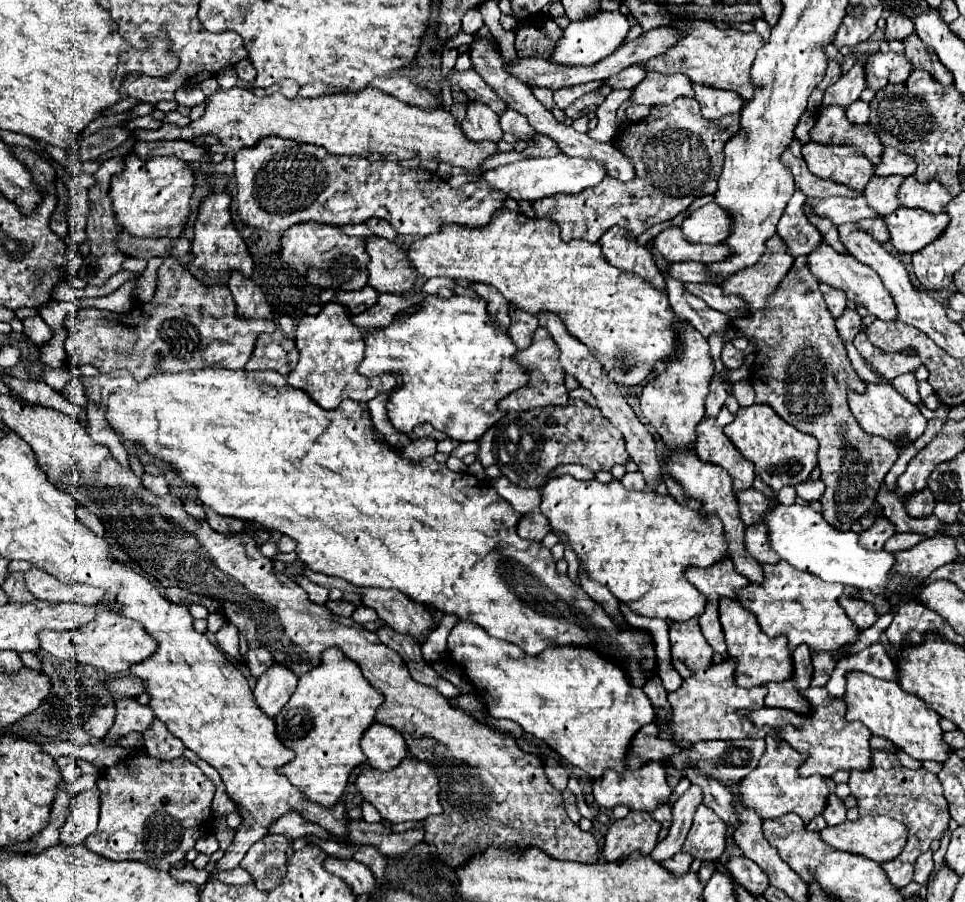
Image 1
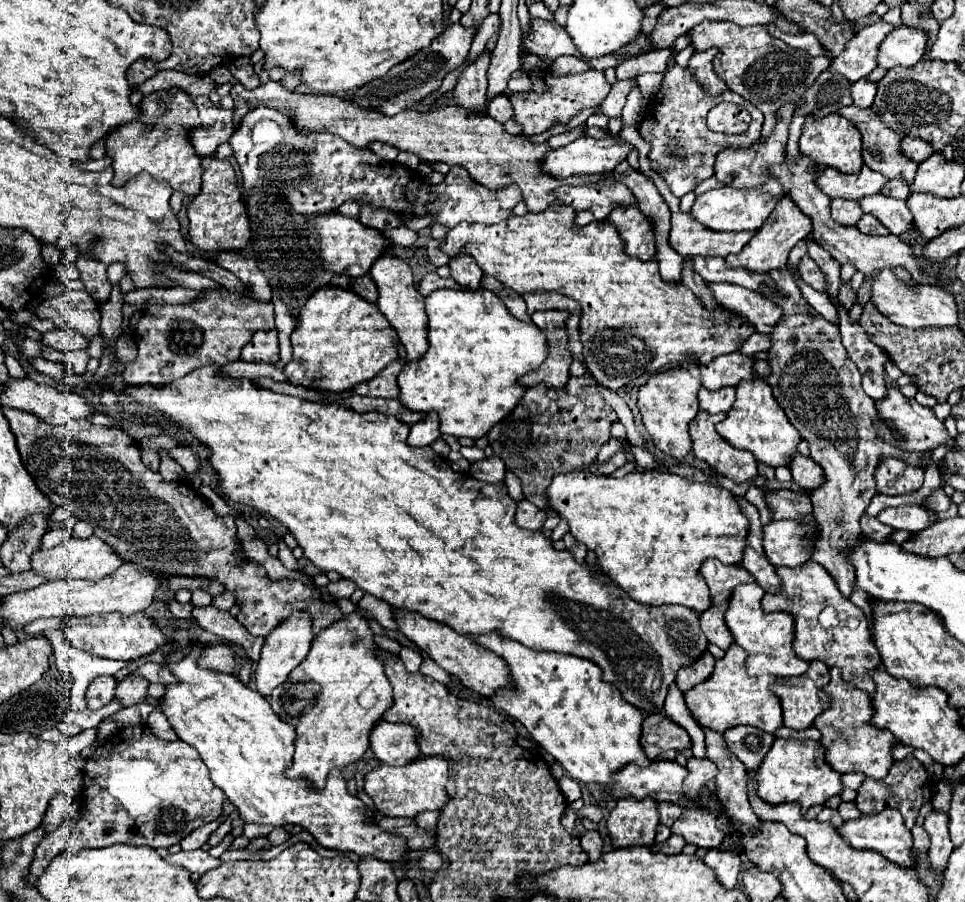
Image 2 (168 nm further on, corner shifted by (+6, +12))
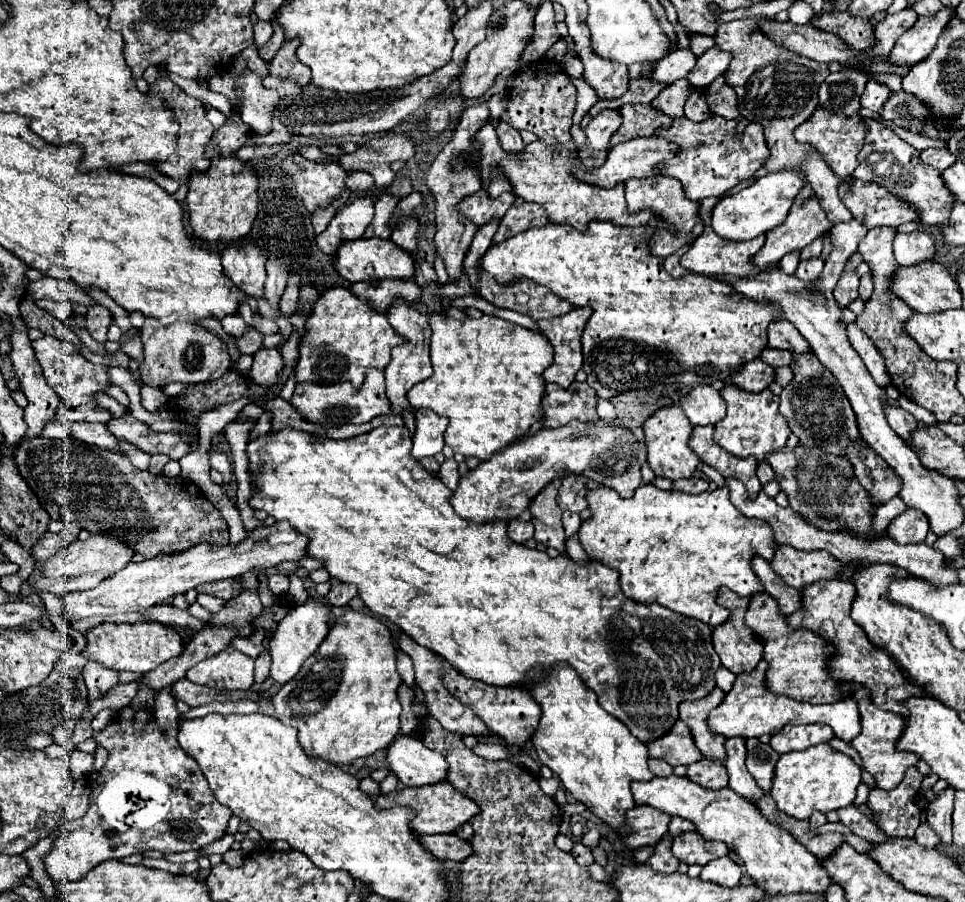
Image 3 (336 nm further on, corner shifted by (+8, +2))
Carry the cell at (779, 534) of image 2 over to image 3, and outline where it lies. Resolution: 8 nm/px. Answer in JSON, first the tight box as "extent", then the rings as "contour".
{"extent":[769,544,841,590],"contour":[[[785,544],[775,546],[775,554],[769,564],[783,582],[797,590],[805,584],[833,578],[833,570],[841,566],[841,562],[837,562],[829,552],[803,552]]]}

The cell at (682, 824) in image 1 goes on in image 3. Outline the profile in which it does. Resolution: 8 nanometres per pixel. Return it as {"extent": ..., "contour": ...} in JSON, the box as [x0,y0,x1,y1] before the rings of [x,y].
{"extent":[687,758,729,790],"contour":[[[705,758],[687,766],[687,778],[699,786],[705,786],[707,790],[725,788],[729,780],[725,766],[717,766],[717,762],[705,762]]]}

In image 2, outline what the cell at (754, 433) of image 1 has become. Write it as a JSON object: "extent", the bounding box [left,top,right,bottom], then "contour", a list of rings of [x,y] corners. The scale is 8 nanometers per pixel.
{"extent":[717,378,801,468],"contour":[[[753,378],[739,382],[735,390],[737,390],[737,400],[733,408],[727,412],[727,418],[717,424],[717,432],[731,446],[753,452],[753,456],[763,464],[769,464],[773,468],[787,466],[789,456],[797,450],[797,444],[801,442],[801,436],[791,426],[785,412],[779,408],[777,400],[773,398],[771,386],[763,378]]]}

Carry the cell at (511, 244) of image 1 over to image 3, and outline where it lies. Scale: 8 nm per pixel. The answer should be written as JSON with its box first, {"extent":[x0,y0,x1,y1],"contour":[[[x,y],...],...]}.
{"extent":[481,220,781,400],"contour":[[[603,220],[589,222],[585,232],[573,230],[573,226],[567,224],[533,226],[499,244],[491,244],[481,258],[481,268],[503,286],[527,278],[549,288],[573,306],[589,306],[593,310],[581,344],[587,384],[595,388],[599,398],[609,400],[621,392],[657,384],[713,384],[719,390],[735,366],[751,362],[767,348],[767,326],[773,318],[781,318],[781,314],[777,306],[741,298],[729,284],[721,284],[709,276],[689,274],[681,280],[673,280],[663,268],[663,260],[649,254],[649,236],[649,226],[623,228]]]}

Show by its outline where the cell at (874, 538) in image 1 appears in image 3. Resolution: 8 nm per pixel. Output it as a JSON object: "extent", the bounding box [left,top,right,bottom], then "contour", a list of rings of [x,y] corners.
{"extent":[887,508,929,544],"contour":[[[907,508],[905,512],[901,512],[895,520],[891,520],[891,524],[887,528],[887,534],[897,544],[923,542],[927,532],[929,532],[929,522],[927,522],[925,514],[921,514],[919,510],[913,510],[913,508]]]}

